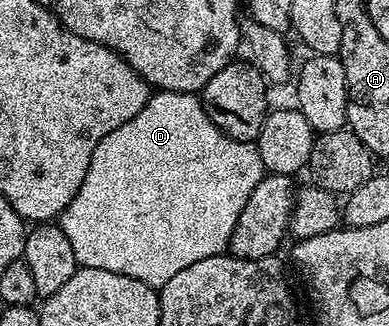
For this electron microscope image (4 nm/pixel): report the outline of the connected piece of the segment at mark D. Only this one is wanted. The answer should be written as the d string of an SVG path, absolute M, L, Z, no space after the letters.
M159 90L152 93L145 108L141 108L141 112L133 116L133 120L125 120L121 128L113 128L113 132L109 132L109 136L105 136L105 140L97 144L89 160L89 172L85 172L85 180L81 180L81 188L77 188L77 196L73 196L71 203L59 215L57 225L65 232L65 236L69 236L69 245L73 247L73 256L79 266L105 268L105 272L133 276L133 280L141 280L141 284L158 288L173 280L173 276L177 276L181 268L189 268L189 264L197 264L197 260L217 256L230 247L237 216L241 216L241 208L245 208L253 188L257 188L264 173L258 145L255 142L242 142L221 132L221 128L217 128L213 120L209 120L198 93L185 90Z

